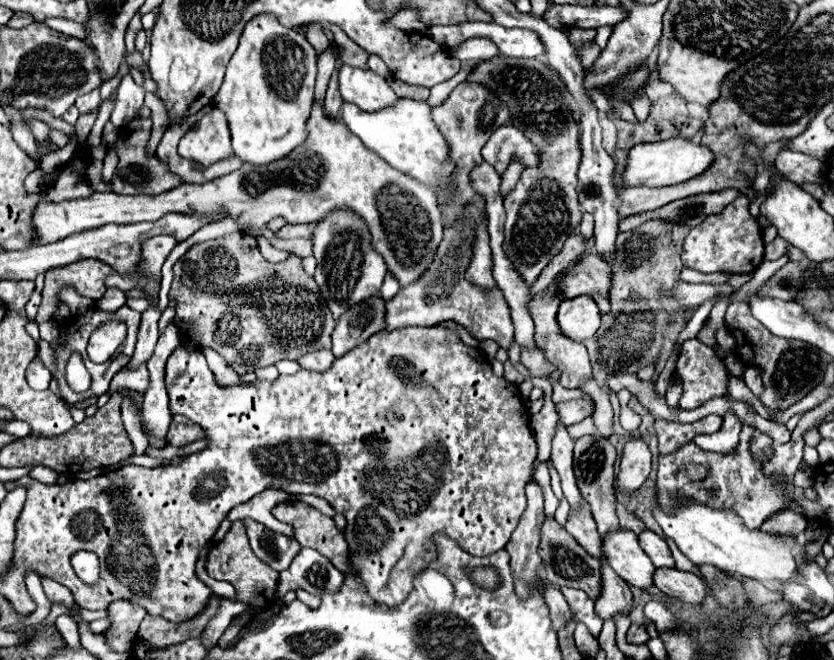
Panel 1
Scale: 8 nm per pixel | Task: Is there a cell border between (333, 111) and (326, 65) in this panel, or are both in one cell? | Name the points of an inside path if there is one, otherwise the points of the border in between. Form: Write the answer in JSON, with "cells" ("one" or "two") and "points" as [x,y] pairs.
{"cells":"two","points":[[323,103],[324,95],[326,94],[329,80],[331,79],[333,72],[336,70],[336,63],[338,63],[338,61]]}

